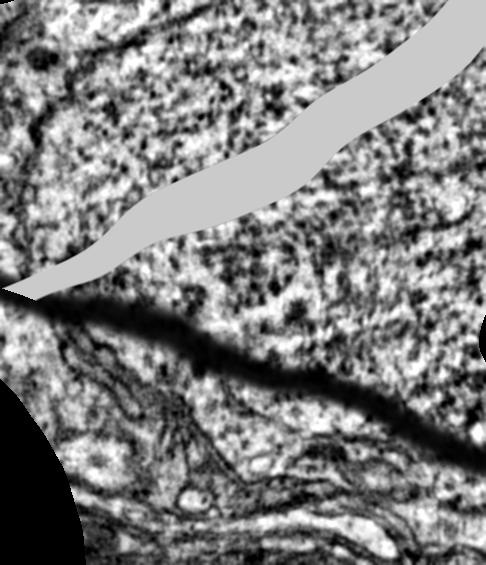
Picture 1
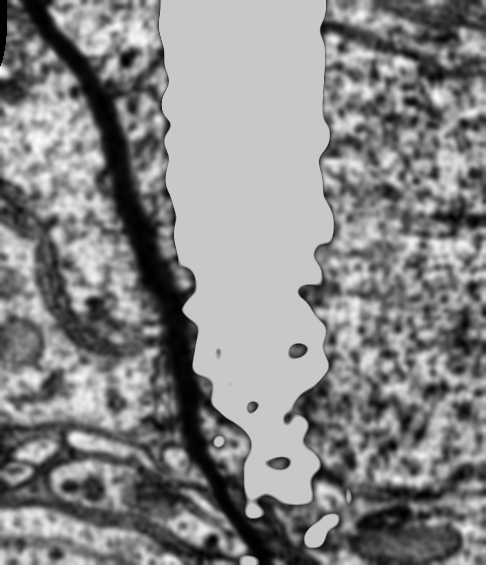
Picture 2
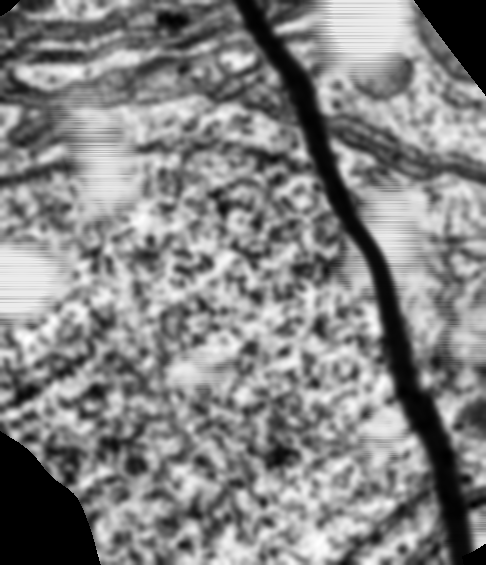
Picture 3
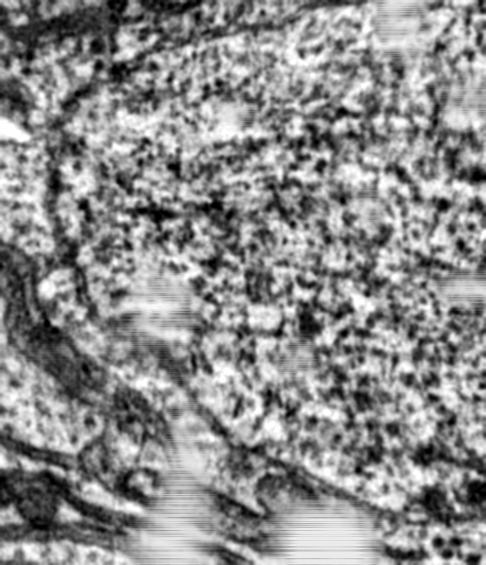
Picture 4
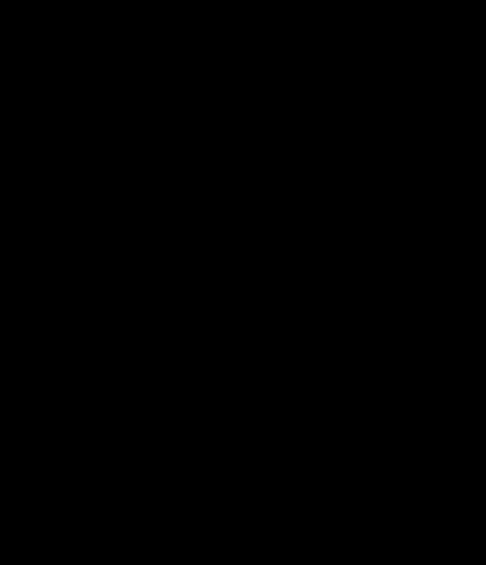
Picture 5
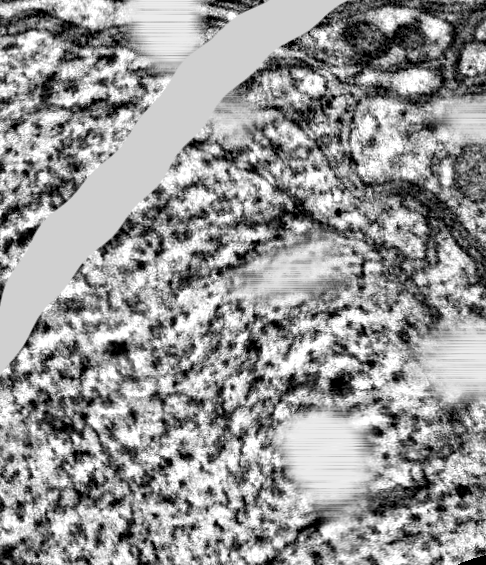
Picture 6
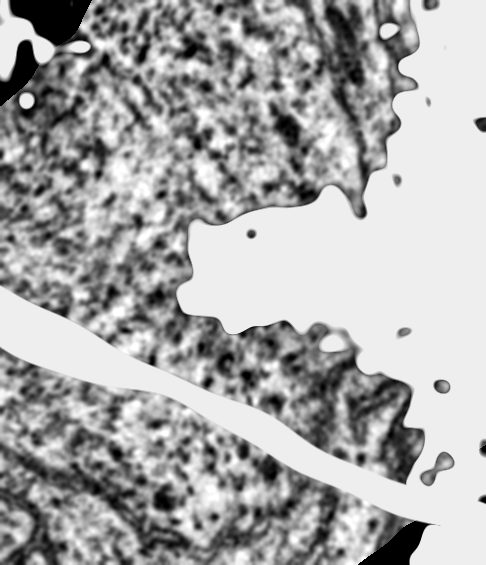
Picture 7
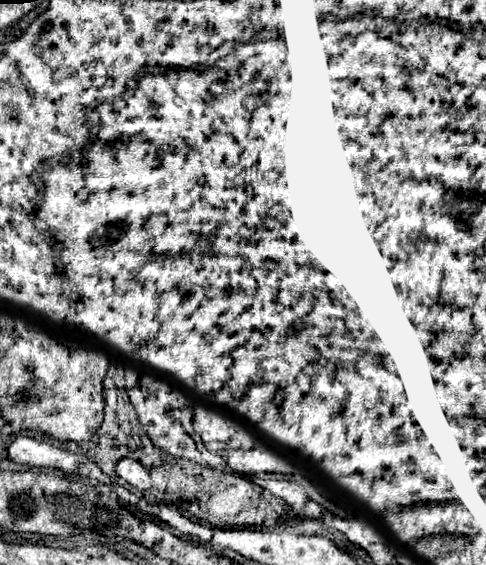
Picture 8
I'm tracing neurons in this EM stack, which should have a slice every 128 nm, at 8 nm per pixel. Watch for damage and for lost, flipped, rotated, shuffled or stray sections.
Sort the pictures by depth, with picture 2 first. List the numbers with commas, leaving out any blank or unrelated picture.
2, 8, 6, 7, 3, 1, 4

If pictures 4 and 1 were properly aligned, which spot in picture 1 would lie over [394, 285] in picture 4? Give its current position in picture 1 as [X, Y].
[389, 293]

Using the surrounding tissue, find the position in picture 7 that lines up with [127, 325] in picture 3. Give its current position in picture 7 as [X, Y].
[189, 141]

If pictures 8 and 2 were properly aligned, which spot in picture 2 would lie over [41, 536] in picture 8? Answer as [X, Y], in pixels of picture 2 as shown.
[99, 511]

